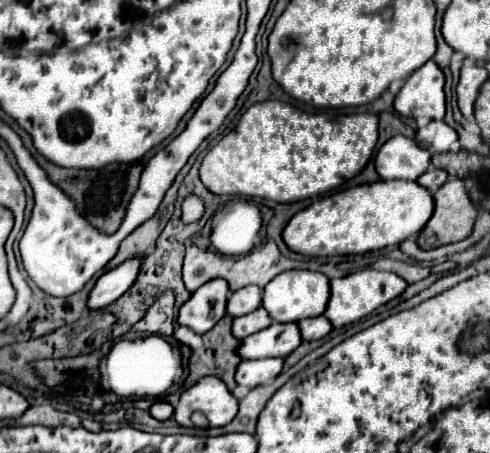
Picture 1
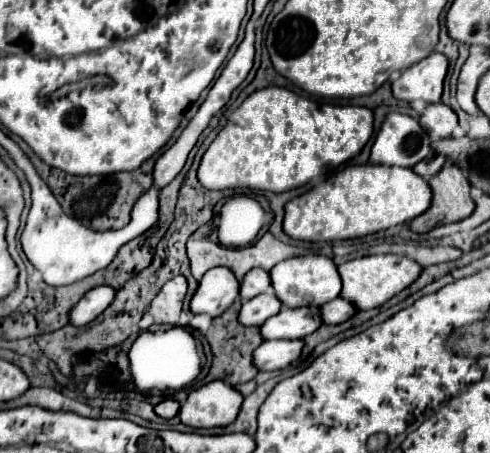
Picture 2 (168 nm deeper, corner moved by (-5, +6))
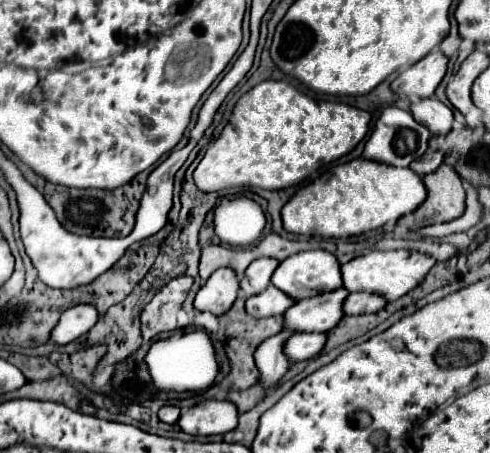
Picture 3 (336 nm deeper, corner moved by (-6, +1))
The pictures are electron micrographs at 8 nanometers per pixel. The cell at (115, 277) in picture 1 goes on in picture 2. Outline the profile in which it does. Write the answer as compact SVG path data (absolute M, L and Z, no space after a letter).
M101 284L95 286L93 290L89 290L89 294L85 294L85 298L81 298L81 302L77 302L77 306L73 308L73 314L69 314L69 324L73 326L85 326L89 322L93 322L115 298L115 288Z

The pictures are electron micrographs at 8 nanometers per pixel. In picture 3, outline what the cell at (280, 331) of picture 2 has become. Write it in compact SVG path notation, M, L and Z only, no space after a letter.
M334 289L328 293L314 295L310 299L296 301L284 315L284 327L294 327L296 331L330 331L344 315L342 303L348 297L346 289Z

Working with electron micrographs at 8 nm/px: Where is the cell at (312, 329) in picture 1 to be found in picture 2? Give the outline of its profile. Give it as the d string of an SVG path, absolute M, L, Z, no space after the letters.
M335 298L333 302L327 302L325 306L321 306L323 324L341 324L347 318L351 318L353 314L355 314L353 304L345 302L343 298Z

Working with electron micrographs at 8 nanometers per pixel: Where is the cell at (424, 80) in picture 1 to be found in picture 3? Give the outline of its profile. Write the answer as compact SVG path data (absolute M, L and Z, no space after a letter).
M430 51L412 67L404 69L392 83L394 93L402 95L418 95L418 97L432 97L434 89L442 81L446 73L446 55L442 51Z

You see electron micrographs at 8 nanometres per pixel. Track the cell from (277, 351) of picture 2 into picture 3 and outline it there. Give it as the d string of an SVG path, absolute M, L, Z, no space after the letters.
M294 333L286 341L286 355L292 361L306 361L316 357L326 345L326 333Z

